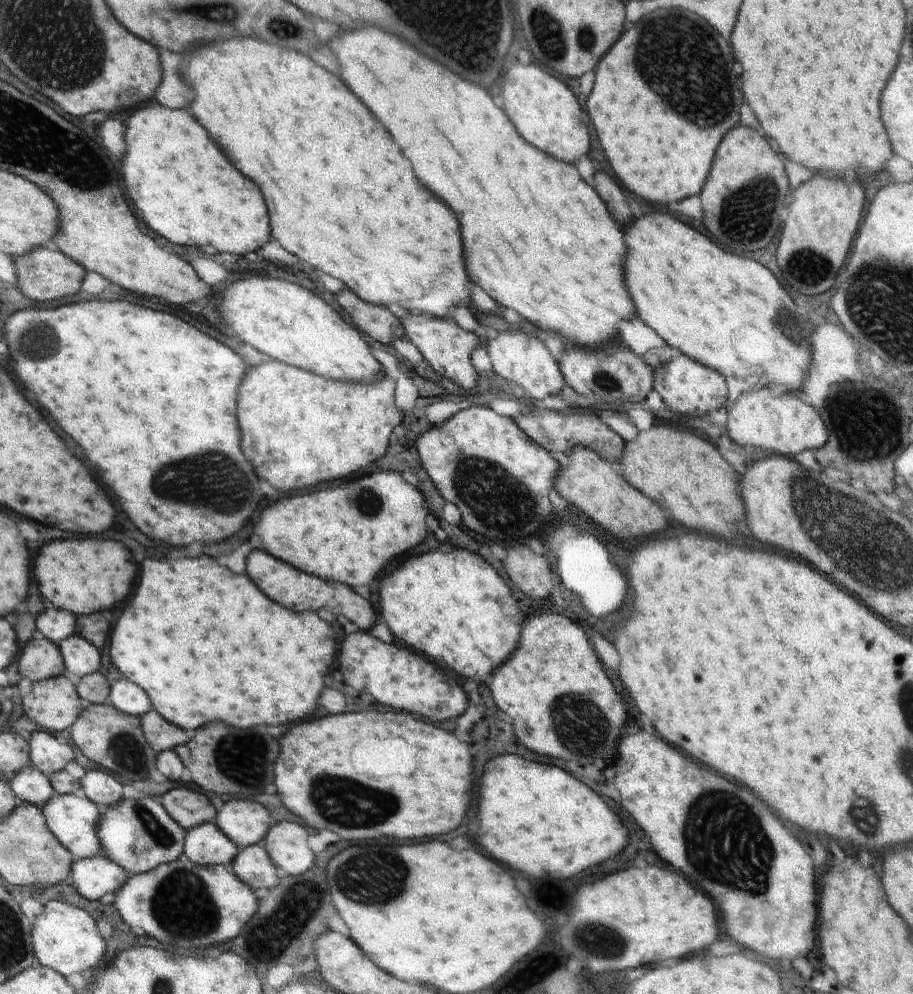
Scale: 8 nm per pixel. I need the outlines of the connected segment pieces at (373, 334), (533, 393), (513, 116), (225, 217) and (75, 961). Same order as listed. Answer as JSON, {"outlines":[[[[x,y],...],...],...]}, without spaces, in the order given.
{"outlines":[[[[342,290],[334,296],[336,302],[350,314],[352,322],[356,323],[358,330],[384,347],[393,344],[395,339],[405,335],[401,320],[396,318],[390,310],[382,306],[372,306],[360,300],[352,290]]],[[[520,330],[520,332],[494,333],[492,340],[486,342],[487,352],[491,359],[491,366],[500,377],[507,380],[508,384],[516,383],[526,391],[532,402],[540,402],[549,395],[562,394],[565,385],[559,365],[548,352],[542,340],[536,336]]],[[[512,64],[502,82],[504,112],[514,122],[518,134],[532,146],[566,162],[580,160],[590,148],[588,128],[582,122],[582,110],[572,90],[556,76],[534,64]]],[[[160,104],[136,108],[126,120],[124,140],[126,154],[122,158],[122,172],[128,196],[156,234],[180,246],[214,246],[218,253],[237,255],[252,252],[266,242],[268,216],[260,190],[224,158],[208,138],[206,130],[186,110],[170,110]]],[[[52,900],[44,905],[44,912],[32,923],[32,945],[36,950],[37,961],[58,971],[64,977],[70,974],[86,972],[100,968],[100,962],[106,952],[106,942],[96,932],[96,922],[88,912],[84,912],[72,904]]]]}

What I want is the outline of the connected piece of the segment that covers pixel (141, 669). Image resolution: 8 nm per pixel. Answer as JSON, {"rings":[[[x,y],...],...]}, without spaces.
{"rings":[[[208,555],[200,558],[182,558],[182,560],[144,560],[142,566],[142,590],[140,584],[134,590],[136,594],[124,608],[122,616],[118,618],[116,626],[110,632],[110,654],[112,662],[122,674],[123,678],[137,685],[148,697],[153,705],[153,710],[160,714],[167,722],[178,726],[181,730],[193,732],[202,726],[214,722],[224,722],[234,728],[252,728],[252,726],[278,726],[278,724],[292,724],[300,722],[302,716],[310,716],[316,710],[316,702],[320,692],[324,690],[324,676],[328,674],[328,668],[333,664],[334,652],[336,652],[336,634],[330,624],[324,622],[317,614],[302,612],[296,614],[292,610],[282,608],[280,604],[272,602],[268,596],[264,596],[244,572],[234,574],[226,566],[216,564]]]}

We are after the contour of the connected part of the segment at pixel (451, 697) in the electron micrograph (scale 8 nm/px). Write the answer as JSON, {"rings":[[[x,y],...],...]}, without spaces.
{"rings":[[[360,630],[345,636],[339,653],[340,672],[346,684],[358,690],[360,694],[370,694],[378,702],[390,704],[394,710],[406,708],[408,712],[420,714],[430,722],[440,722],[458,718],[468,708],[468,696],[460,688],[460,684],[452,676],[448,676],[448,672],[436,668],[432,662],[408,648],[384,644],[368,631]]]}

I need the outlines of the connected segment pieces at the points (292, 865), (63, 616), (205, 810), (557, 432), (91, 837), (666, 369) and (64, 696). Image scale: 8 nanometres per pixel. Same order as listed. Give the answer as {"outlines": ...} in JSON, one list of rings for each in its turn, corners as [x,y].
{"outlines":[[[[273,822],[262,845],[272,863],[290,876],[312,868],[316,855],[308,846],[306,828],[294,822]]],[[[48,606],[36,616],[36,630],[37,634],[41,636],[46,636],[48,639],[51,639],[53,643],[57,645],[75,634],[74,628],[76,628],[77,617],[73,615],[68,610],[48,610]]],[[[174,788],[163,795],[163,808],[187,832],[196,826],[213,823],[217,811],[210,800],[192,788]]],[[[537,405],[531,413],[521,413],[513,419],[513,422],[533,441],[545,450],[568,454],[577,445],[584,446],[596,452],[604,461],[617,466],[621,460],[621,453],[626,447],[626,442],[613,432],[597,415],[591,411],[570,413],[566,411],[554,411],[539,409]]],[[[54,794],[41,811],[45,817],[48,829],[71,852],[76,860],[90,859],[101,850],[99,823],[102,818],[102,809],[98,808],[97,804],[87,797],[78,798],[76,794]]],[[[678,356],[674,361],[659,365],[653,372],[653,388],[658,391],[663,404],[674,415],[698,417],[726,405],[728,390],[724,376],[716,370],[708,370],[700,362]]],[[[63,674],[33,684],[32,692],[22,700],[21,712],[48,732],[65,737],[83,714],[85,703]]]]}

